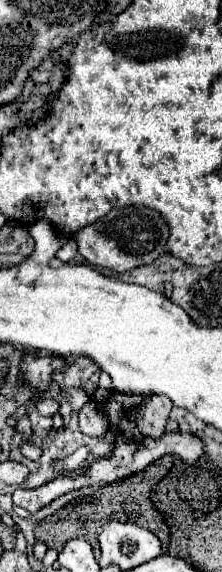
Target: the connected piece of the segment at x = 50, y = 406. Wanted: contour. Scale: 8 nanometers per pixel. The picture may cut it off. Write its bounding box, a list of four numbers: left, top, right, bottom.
[35,400,59,416]

